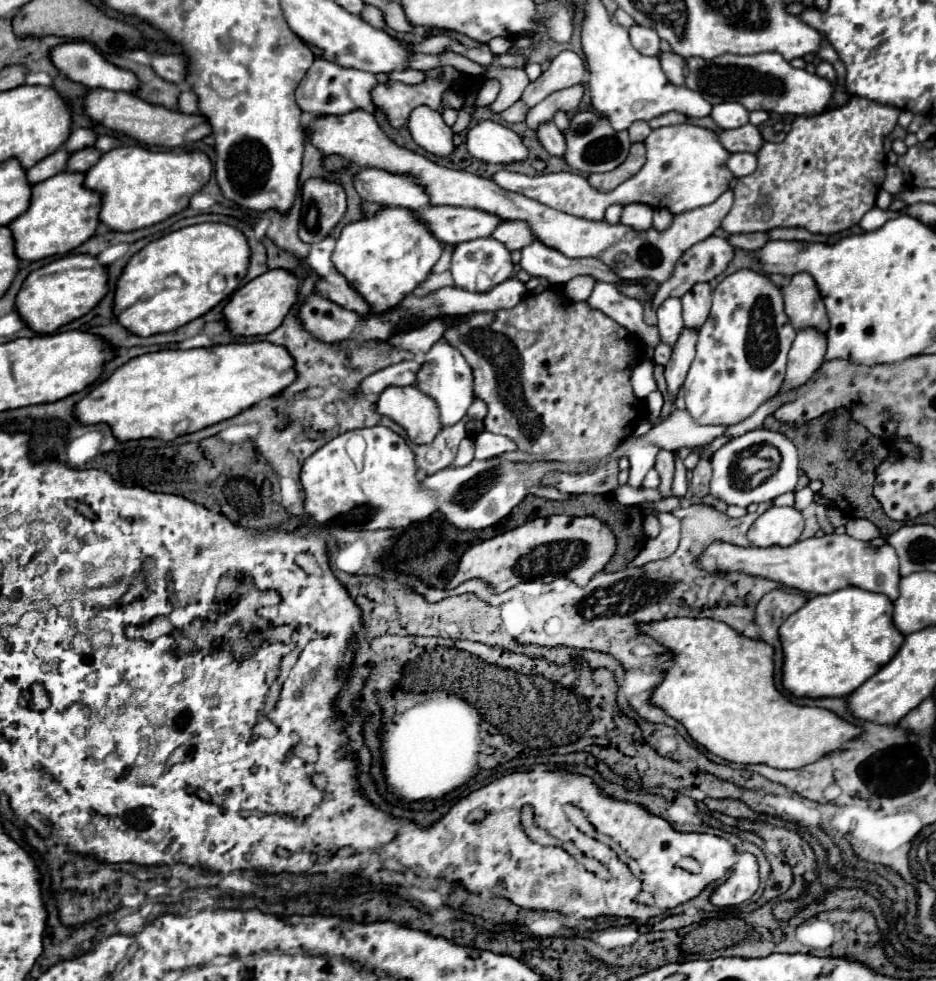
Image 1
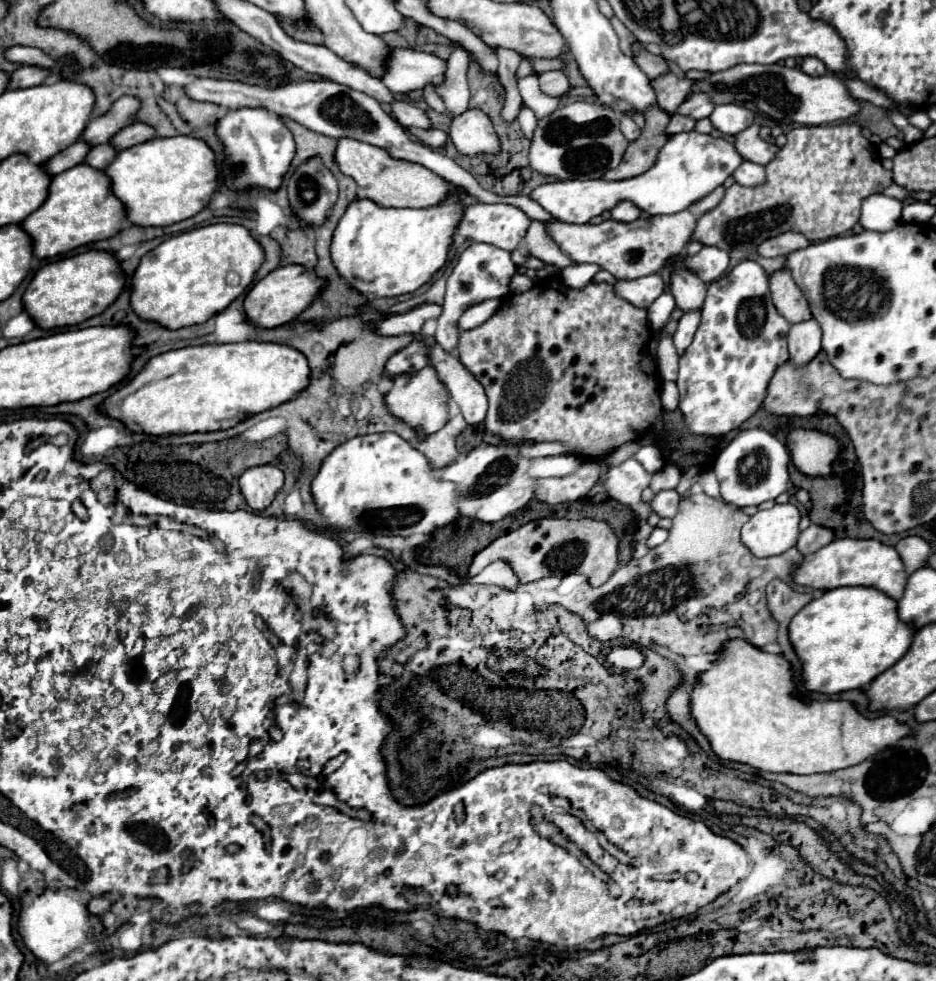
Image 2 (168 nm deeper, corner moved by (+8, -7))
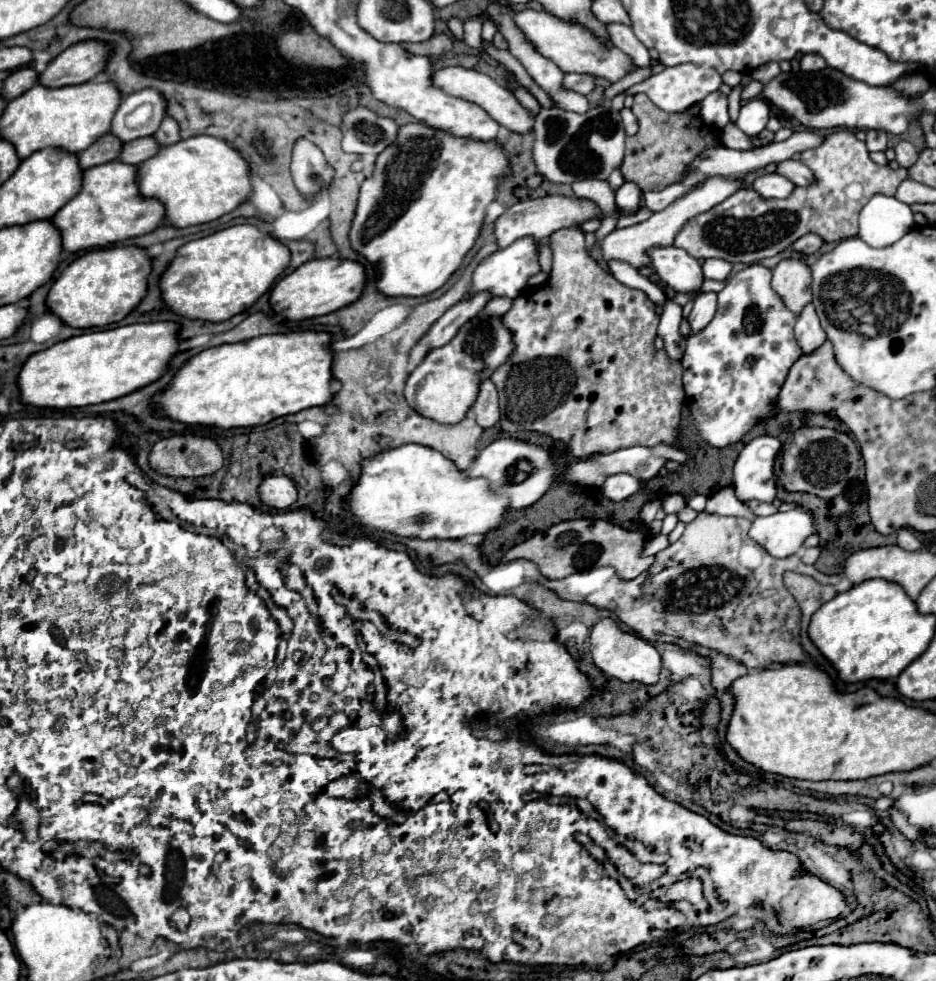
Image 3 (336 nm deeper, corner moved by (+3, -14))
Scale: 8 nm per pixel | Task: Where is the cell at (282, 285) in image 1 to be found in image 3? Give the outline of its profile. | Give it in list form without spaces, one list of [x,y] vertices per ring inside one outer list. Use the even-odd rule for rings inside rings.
[[[330,256],[330,258],[312,258],[296,268],[292,274],[284,276],[270,294],[270,304],[276,314],[284,314],[288,320],[306,320],[314,316],[324,316],[334,310],[340,310],[362,296],[362,290],[368,282],[364,264]]]

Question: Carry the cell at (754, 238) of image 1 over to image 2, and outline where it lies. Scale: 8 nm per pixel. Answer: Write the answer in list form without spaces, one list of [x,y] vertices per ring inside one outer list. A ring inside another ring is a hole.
[[[783,233],[783,235],[777,235],[777,237],[771,237],[767,241],[763,241],[759,247],[757,247],[757,253],[761,257],[779,257],[779,255],[787,255],[795,249],[803,249],[807,247],[809,241],[799,235],[799,233]]]

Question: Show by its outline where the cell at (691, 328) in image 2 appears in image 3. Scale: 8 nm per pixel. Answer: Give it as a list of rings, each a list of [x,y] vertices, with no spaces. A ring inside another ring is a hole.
[[[704,292],[694,300],[694,308],[688,316],[688,322],[692,326],[692,334],[696,334],[696,330],[702,330],[704,326],[708,326],[708,322],[714,318],[716,314],[716,292]]]

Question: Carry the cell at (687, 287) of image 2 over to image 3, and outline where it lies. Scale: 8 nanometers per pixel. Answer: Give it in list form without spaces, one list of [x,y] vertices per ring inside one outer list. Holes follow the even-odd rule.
[[[656,246],[646,252],[652,260],[654,272],[676,292],[698,290],[704,282],[702,266],[686,250],[676,246]]]

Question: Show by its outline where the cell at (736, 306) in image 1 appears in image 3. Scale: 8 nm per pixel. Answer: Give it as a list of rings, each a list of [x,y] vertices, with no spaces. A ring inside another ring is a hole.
[[[762,264],[746,266],[728,278],[726,288],[718,292],[718,310],[710,324],[686,338],[686,352],[682,356],[684,390],[692,416],[698,422],[698,432],[710,446],[724,448],[736,444],[754,424],[768,418],[790,366],[802,356],[802,348],[794,338],[796,314],[790,312],[782,298],[772,290],[770,280],[772,272]]]

